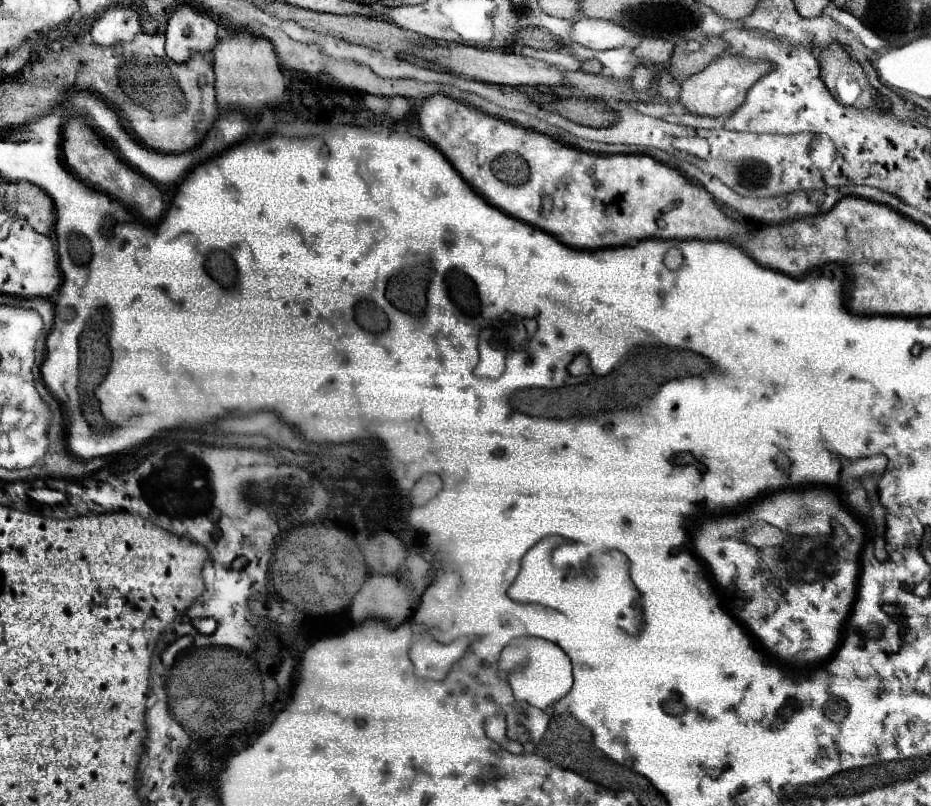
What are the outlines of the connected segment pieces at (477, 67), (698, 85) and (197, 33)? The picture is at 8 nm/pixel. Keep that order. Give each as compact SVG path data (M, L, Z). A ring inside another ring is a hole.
M439 42L439 46L421 50L421 52L417 52L417 56L437 62L455 74L463 74L467 78L473 78L479 82L489 82L489 84L507 84L507 86L563 86L565 84L563 72L559 68L555 68L547 62L517 56L511 52L493 52L493 50L481 50L481 48L465 46L465 44Z
M723 54L721 58L711 62L705 70L681 82L679 100L689 112L697 112L701 116L727 116L735 108L739 108L739 104L743 104L743 100L747 98L747 88L751 88L751 84L763 78L769 70L771 64L767 64L765 60L747 60L735 54Z
M179 4L167 22L167 56L185 62L195 52L209 52L217 42L217 22L191 4Z

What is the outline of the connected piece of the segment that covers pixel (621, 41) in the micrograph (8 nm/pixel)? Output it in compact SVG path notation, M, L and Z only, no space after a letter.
M581 18L573 24L573 42L589 46L593 50L607 50L627 46L635 38L633 32L627 32L621 24L611 20L595 20L595 18Z

